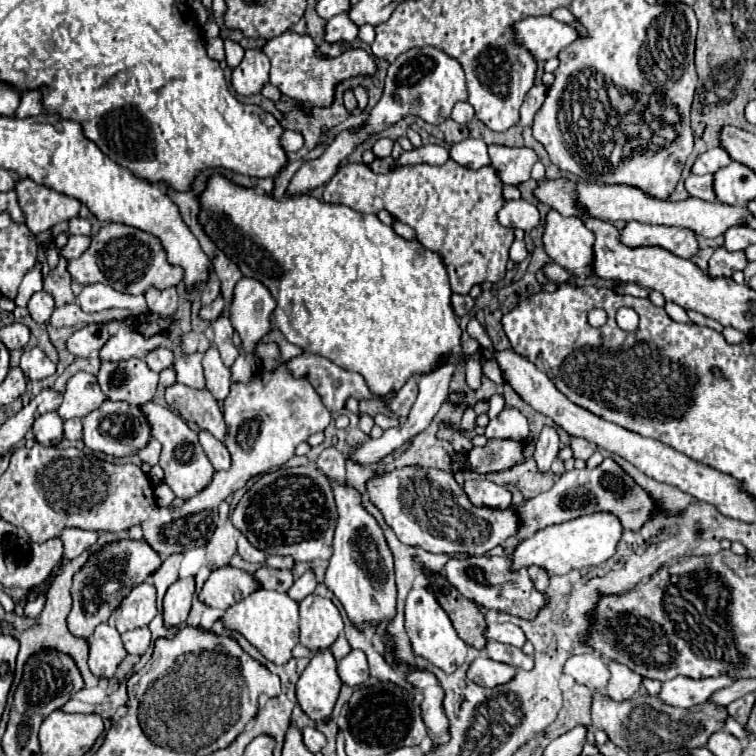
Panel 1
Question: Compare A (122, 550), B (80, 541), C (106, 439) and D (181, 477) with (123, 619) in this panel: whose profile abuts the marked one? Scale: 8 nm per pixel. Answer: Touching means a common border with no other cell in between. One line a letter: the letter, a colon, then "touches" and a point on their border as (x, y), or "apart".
A: touches (125, 597)
B: apart
C: apart
D: apart

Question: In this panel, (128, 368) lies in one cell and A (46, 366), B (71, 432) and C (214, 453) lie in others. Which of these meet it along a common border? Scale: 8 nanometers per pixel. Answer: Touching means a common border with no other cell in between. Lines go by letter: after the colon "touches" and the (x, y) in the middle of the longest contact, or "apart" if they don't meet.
A: apart
B: apart
C: apart

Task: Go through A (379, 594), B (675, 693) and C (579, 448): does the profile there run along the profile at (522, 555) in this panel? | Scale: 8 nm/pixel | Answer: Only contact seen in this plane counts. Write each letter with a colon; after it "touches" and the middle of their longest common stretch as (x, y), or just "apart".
A: apart
B: apart
C: apart

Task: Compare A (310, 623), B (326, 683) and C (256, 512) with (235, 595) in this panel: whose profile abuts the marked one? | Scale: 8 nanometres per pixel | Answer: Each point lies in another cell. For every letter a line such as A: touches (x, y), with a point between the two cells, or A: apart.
A: apart
B: apart
C: apart

